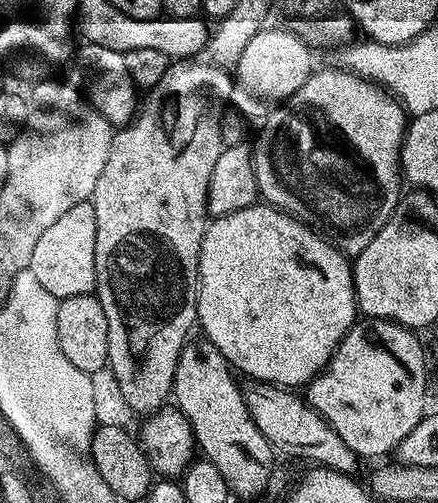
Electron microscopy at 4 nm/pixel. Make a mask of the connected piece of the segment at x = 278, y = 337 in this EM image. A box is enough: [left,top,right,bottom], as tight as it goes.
[196,204,358,388]

